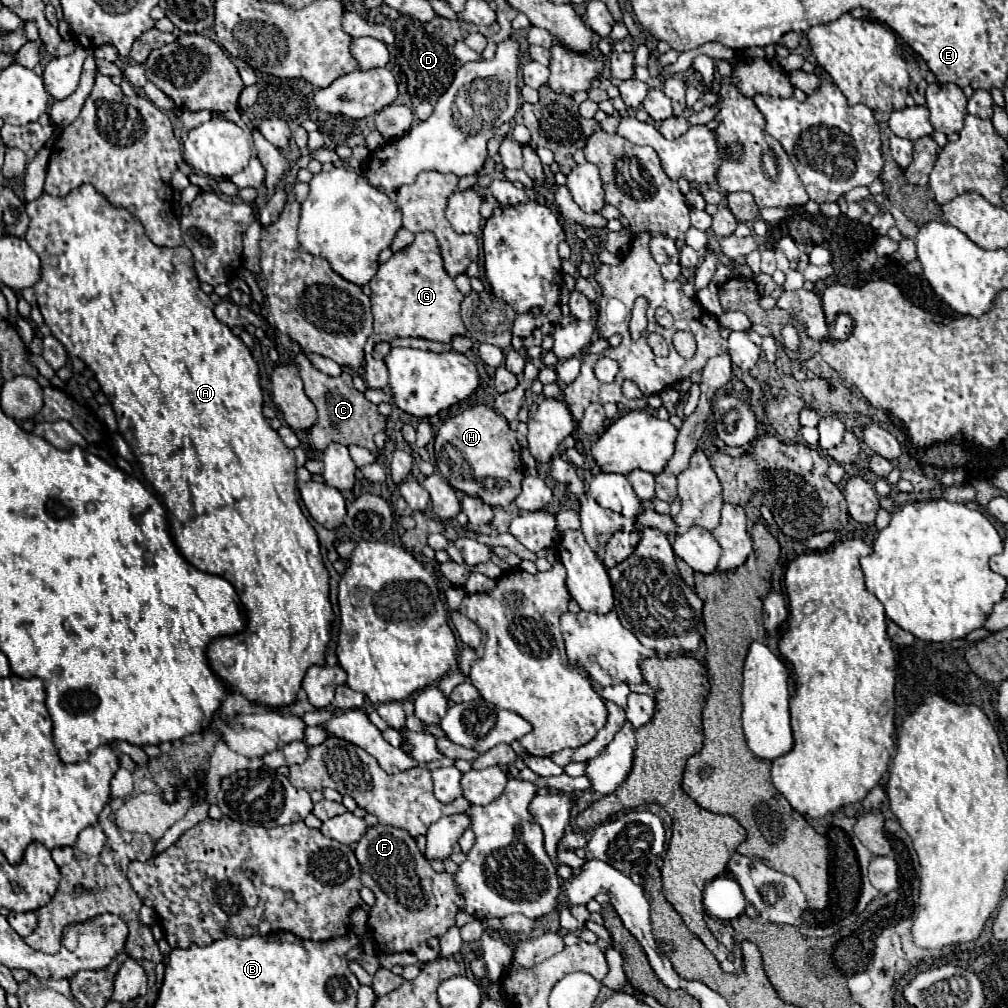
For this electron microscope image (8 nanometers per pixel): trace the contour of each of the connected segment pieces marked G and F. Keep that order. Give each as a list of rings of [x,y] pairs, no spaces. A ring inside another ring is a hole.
[[[418,233],[410,247],[396,251],[390,261],[380,265],[370,281],[370,289],[374,315],[370,345],[380,341],[390,343],[396,337],[422,337],[450,343],[452,337],[466,333],[460,319],[460,301],[464,295],[456,289],[454,279],[444,271],[440,247],[432,233]]]
[[[388,825],[370,827],[356,843],[354,853],[360,863],[362,885],[376,897],[368,913],[368,929],[380,953],[414,953],[420,943],[442,937],[454,925],[454,915],[462,909],[462,893],[454,885],[454,875],[436,873],[406,831]]]

